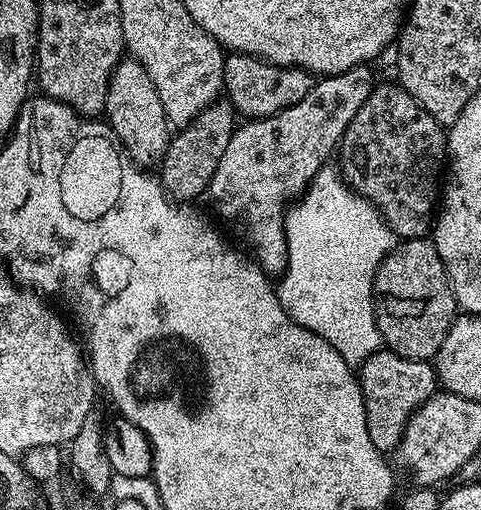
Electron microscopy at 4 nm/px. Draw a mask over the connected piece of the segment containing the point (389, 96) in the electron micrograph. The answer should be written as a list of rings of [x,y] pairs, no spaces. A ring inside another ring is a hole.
[[[376,84],[349,123],[338,157],[343,180],[375,205],[396,238],[427,237],[432,232],[447,161],[447,133],[402,85]]]

